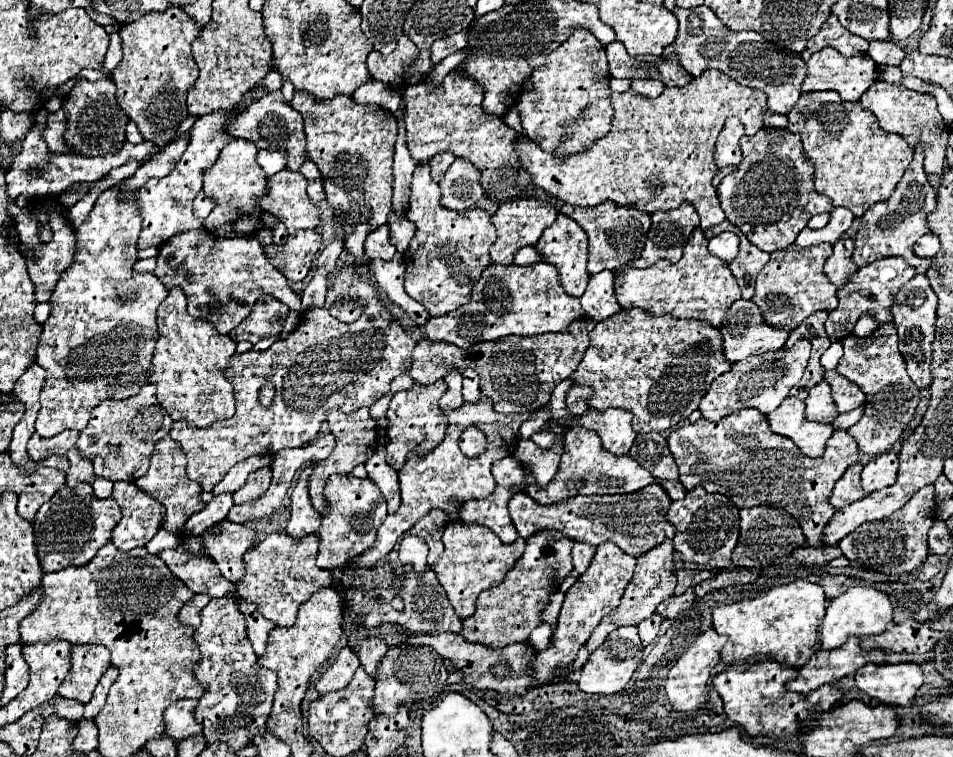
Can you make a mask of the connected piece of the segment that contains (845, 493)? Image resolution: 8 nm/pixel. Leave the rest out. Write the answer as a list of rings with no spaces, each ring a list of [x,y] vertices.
[[[856,462],[836,482],[832,496],[830,496],[830,504],[836,510],[840,510],[840,508],[844,508],[856,500],[862,500],[864,496],[866,496],[866,492],[860,486],[860,462]]]

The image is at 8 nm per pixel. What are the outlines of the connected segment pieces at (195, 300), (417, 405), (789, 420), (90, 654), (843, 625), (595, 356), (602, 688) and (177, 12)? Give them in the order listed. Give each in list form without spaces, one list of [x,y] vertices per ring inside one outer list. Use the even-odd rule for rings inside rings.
[[[190,230],[186,234],[176,234],[160,248],[158,266],[154,276],[160,282],[170,282],[170,288],[178,286],[188,298],[188,310],[194,318],[206,318],[218,332],[230,334],[252,310],[260,296],[272,296],[286,304],[288,310],[300,312],[300,296],[288,286],[288,280],[262,258],[260,242],[252,238],[214,238],[208,230]],[[210,302],[214,308],[210,310]]]
[[[436,380],[434,384],[428,384],[428,386],[414,384],[410,390],[402,390],[392,396],[390,406],[388,406],[388,420],[390,422],[386,428],[386,452],[388,452],[386,462],[396,472],[400,472],[404,468],[404,464],[412,452],[416,452],[418,456],[426,456],[446,436],[448,420],[438,406],[438,400],[442,398],[444,392],[446,392],[446,382]]]
[[[788,396],[782,406],[770,412],[768,422],[774,434],[790,438],[810,458],[822,456],[826,440],[834,432],[830,424],[808,422],[804,418],[804,402],[794,396]]]
[[[74,646],[70,652],[70,672],[58,694],[86,704],[108,668],[110,652],[104,646]]]
[[[872,586],[848,588],[842,596],[834,598],[826,608],[826,616],[820,630],[820,646],[824,650],[834,650],[846,642],[848,636],[868,636],[880,634],[892,624],[892,604],[888,596]]]
[[[620,310],[618,314],[602,320],[590,332],[590,346],[570,380],[578,386],[592,388],[592,396],[586,400],[588,408],[604,412],[606,408],[622,408],[634,414],[632,428],[636,432],[662,432],[682,426],[688,416],[698,408],[700,398],[708,392],[708,386],[720,374],[732,368],[722,358],[722,334],[708,322],[680,320],[674,316],[654,316],[646,310]]]
[[[622,626],[614,632],[610,632],[608,638],[604,640],[604,644],[590,654],[588,662],[580,670],[578,686],[582,692],[590,692],[590,694],[606,694],[606,696],[616,694],[616,692],[624,690],[624,686],[632,678],[634,670],[638,668],[640,660],[642,660],[642,642],[638,636],[638,628]]]
[[[170,6],[164,12],[148,12],[140,20],[120,28],[124,58],[112,72],[116,98],[128,118],[136,122],[142,138],[152,142],[158,152],[176,138],[178,126],[188,118],[186,94],[198,78],[192,42],[200,32],[202,26],[178,6]]]

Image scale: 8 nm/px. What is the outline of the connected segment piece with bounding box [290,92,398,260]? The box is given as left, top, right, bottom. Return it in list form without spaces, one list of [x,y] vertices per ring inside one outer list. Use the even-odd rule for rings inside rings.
[[[294,92],[290,102],[294,110],[298,110],[304,118],[304,132],[306,132],[306,154],[318,166],[326,200],[334,212],[334,220],[342,226],[346,242],[344,246],[356,260],[364,260],[364,240],[370,230],[386,224],[388,212],[392,210],[392,158],[394,158],[394,144],[396,144],[396,118],[392,112],[382,110],[374,104],[356,104],[352,96],[334,96],[332,100],[316,100],[306,92]]]

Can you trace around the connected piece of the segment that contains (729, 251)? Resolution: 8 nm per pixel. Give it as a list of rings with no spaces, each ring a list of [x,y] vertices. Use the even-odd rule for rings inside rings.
[[[722,232],[710,240],[710,252],[724,262],[730,262],[734,254],[738,254],[738,236],[732,232]]]

